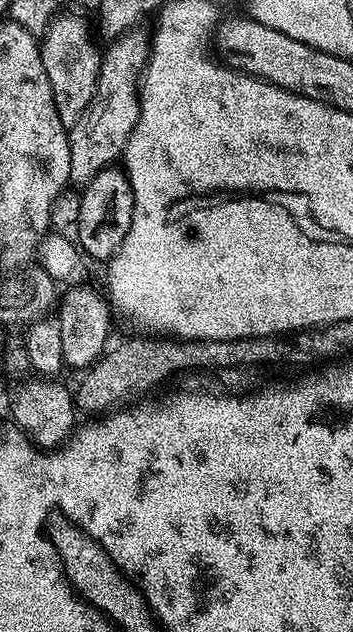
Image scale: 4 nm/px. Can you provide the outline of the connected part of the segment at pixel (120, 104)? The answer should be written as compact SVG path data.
M139 30L118 35L102 52L97 93L93 93L89 109L85 109L83 116L71 126L67 136L72 184L86 185L101 173L101 169L118 164L124 158L127 142L139 120L139 89L147 59L151 56L151 35Z

